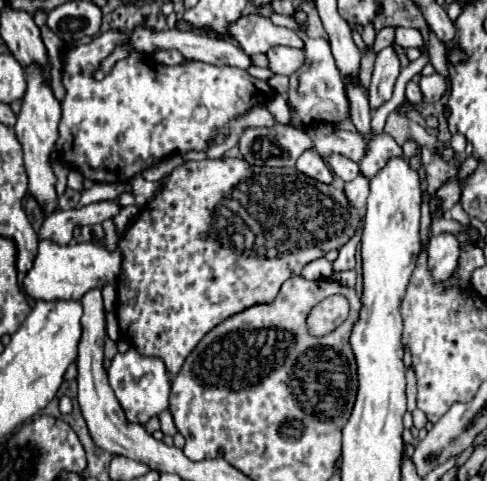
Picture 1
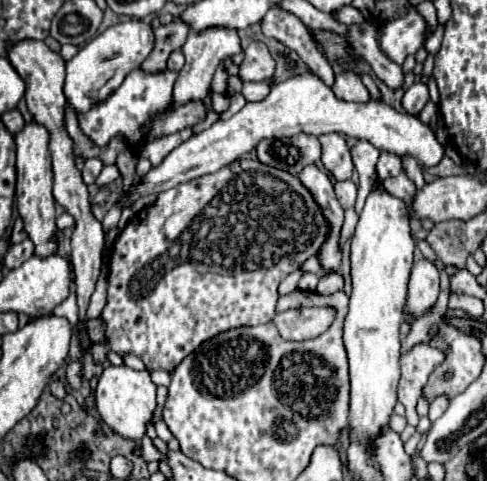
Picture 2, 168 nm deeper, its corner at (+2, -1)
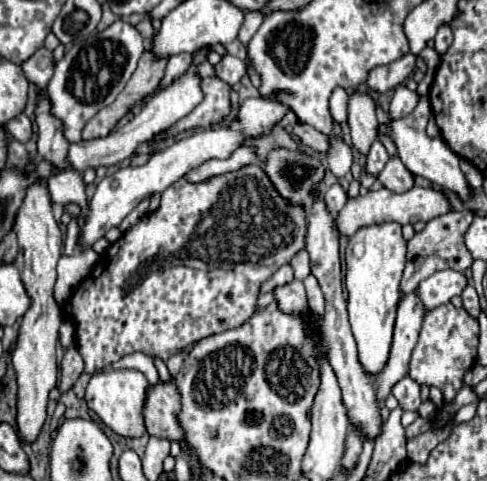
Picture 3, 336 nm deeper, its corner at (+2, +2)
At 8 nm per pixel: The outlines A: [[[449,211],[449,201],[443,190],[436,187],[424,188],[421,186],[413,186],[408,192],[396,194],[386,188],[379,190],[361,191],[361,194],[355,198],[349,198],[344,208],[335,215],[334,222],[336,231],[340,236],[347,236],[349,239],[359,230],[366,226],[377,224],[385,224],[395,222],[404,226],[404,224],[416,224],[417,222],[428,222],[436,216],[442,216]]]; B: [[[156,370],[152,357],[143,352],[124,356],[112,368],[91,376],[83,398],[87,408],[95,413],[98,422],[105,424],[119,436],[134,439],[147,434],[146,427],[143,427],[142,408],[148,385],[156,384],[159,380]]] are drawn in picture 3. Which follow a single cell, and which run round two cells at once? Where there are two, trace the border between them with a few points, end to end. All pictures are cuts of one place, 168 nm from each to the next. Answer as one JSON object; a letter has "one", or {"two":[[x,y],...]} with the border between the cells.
{"A":"one","B":{"two":[[112,368],[135,368],[149,383]]}}

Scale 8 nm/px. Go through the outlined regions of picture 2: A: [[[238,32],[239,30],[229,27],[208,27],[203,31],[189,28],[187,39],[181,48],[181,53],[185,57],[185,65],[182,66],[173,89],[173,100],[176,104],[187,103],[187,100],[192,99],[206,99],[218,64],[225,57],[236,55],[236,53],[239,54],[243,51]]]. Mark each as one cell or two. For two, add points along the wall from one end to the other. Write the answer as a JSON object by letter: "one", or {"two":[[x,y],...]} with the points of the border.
{"A":"one"}

